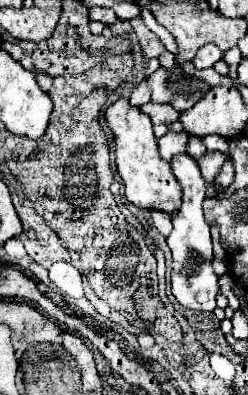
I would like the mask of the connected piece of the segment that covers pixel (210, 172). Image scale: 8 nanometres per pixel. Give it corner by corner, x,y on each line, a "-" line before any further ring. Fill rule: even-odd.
212,151
212,153
208,153
206,157
198,159
202,177
206,179
206,183
212,183
212,181
218,177
218,173
220,173
220,169
222,169
222,165
224,165
226,159
228,159
228,157
226,157
224,153
220,153
220,151

